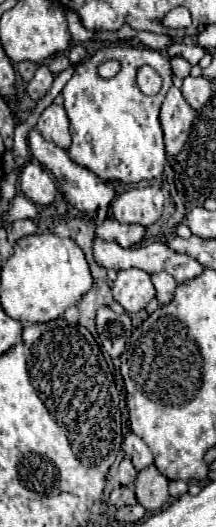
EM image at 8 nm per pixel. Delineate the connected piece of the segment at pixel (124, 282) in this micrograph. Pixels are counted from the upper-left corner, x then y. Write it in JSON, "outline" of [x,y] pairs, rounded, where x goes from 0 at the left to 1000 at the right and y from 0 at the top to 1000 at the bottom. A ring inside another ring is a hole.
{"outline":[[[574,510],[546,514],[546,526],[519,537],[519,560],[528,571],[556,575],[593,594],[639,594],[713,567],[713,541],[676,514]]]}

